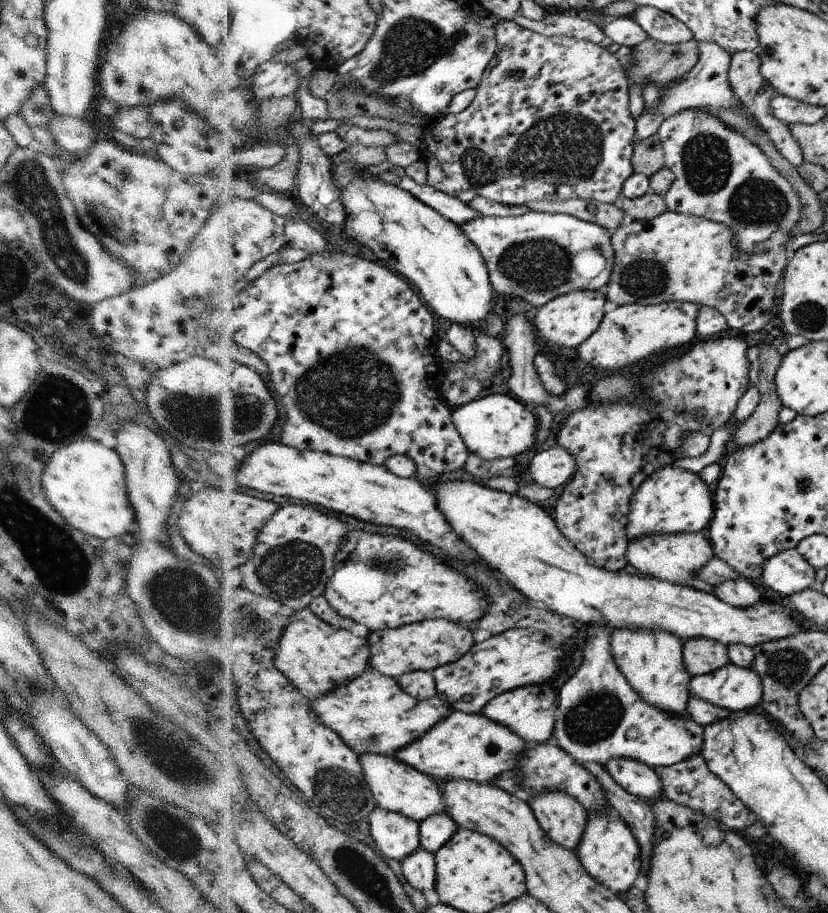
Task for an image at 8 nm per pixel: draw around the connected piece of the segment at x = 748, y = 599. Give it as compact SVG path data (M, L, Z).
M743 577L713 586L711 594L733 607L754 608L761 601L760 592Z

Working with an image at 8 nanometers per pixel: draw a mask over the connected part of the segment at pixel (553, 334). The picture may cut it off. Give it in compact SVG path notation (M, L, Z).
M603 290L599 291L576 291L570 294L558 296L557 299L535 311L533 325L538 334L542 350L578 349L594 332L601 327L602 320L605 319L604 307L607 300Z

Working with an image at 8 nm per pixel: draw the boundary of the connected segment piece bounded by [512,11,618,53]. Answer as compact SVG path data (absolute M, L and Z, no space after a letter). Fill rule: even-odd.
M521 11L512 18L512 21L527 30L542 34L547 38L566 36L575 40L592 41L593 44L610 48L616 53L618 44L612 44L606 38L603 30L596 26L586 15L578 16L573 12L547 11L542 20L529 20Z

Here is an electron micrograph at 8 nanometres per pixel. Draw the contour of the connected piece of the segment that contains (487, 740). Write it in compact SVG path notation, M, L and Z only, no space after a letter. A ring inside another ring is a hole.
M455 711L447 720L442 720L441 724L408 748L398 752L395 757L426 775L446 782L470 780L487 784L498 779L502 772L516 771L520 754L527 750L526 744L512 730L490 720L482 712L470 714Z

